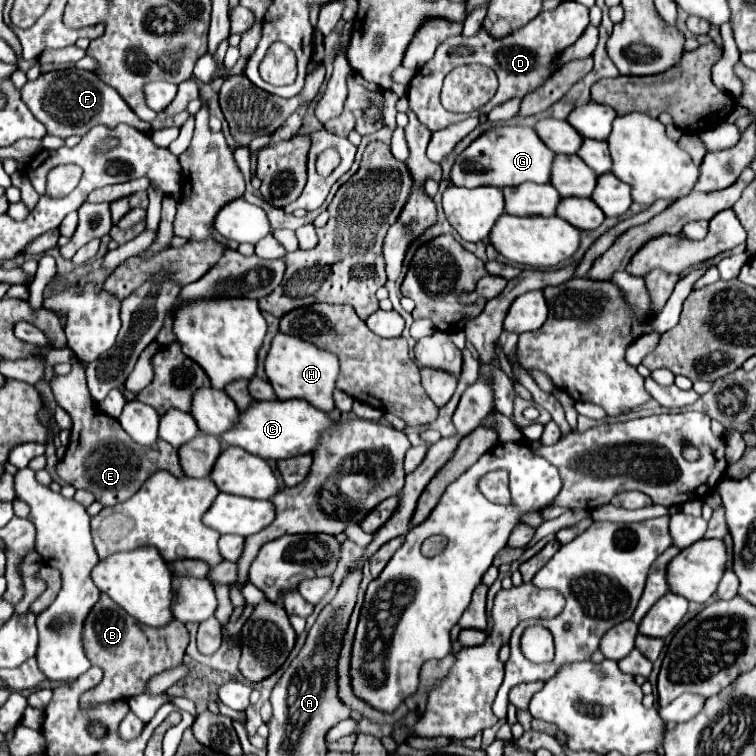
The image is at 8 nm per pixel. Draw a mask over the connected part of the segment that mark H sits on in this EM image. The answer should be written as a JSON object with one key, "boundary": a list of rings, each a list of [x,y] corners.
{"boundary":[[[278,332],[272,340],[272,348],[266,356],[264,368],[266,368],[266,376],[268,376],[270,384],[274,386],[278,400],[302,398],[302,400],[308,400],[310,404],[314,404],[316,408],[320,408],[324,412],[336,410],[332,394],[334,394],[336,380],[340,374],[340,362],[332,352],[320,350],[314,344],[304,342],[296,336],[286,336],[286,334]]]}

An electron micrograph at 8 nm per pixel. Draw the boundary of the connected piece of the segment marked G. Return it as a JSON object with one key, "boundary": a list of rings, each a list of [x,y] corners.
{"boundary":[[[496,126],[484,132],[478,140],[474,140],[458,158],[452,168],[452,182],[464,188],[478,188],[478,186],[518,186],[522,182],[536,182],[546,184],[550,182],[552,162],[556,154],[546,148],[546,144],[538,138],[532,128],[526,126]]]}

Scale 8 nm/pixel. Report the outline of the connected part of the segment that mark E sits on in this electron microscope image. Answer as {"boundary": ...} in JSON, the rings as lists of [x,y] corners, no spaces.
{"boundary":[[[80,362],[72,364],[70,374],[54,376],[50,386],[58,406],[62,406],[74,422],[70,444],[66,448],[64,458],[58,462],[58,476],[62,480],[72,484],[74,488],[92,490],[102,506],[116,506],[128,500],[132,494],[136,494],[140,486],[158,470],[166,470],[178,478],[184,476],[178,450],[174,446],[170,446],[164,440],[158,440],[156,444],[142,448],[134,444],[132,438],[128,438],[128,434],[124,432],[124,428],[116,418],[110,418],[98,408],[94,408],[94,404],[90,402],[86,376]]]}

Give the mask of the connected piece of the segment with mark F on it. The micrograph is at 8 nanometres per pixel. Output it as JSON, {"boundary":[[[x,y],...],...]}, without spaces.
{"boundary":[[[68,68],[68,70],[40,74],[38,80],[26,82],[20,94],[22,94],[24,104],[46,126],[50,136],[58,136],[58,138],[68,138],[74,134],[82,136],[96,124],[114,128],[120,122],[134,126],[136,130],[142,130],[144,134],[152,132],[150,122],[136,118],[136,114],[132,112],[132,108],[128,108],[128,104],[120,98],[120,94],[112,90],[112,86],[98,80],[96,74],[90,70]]]}

